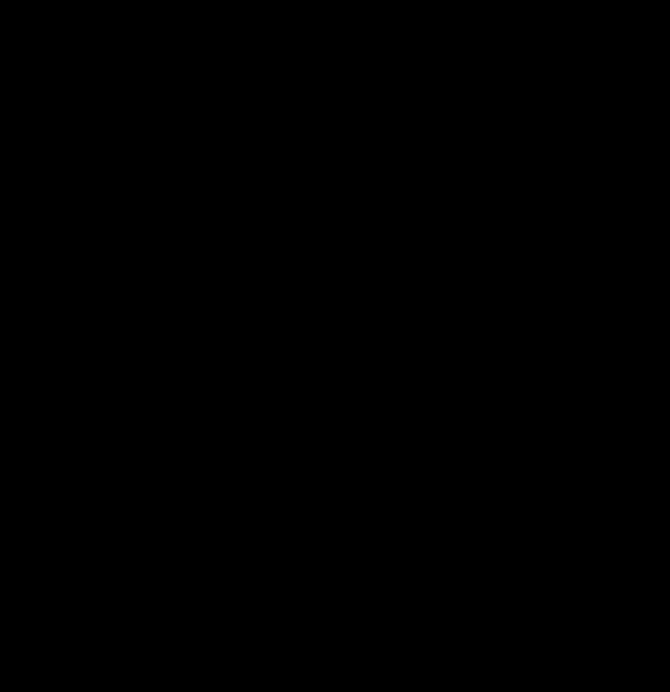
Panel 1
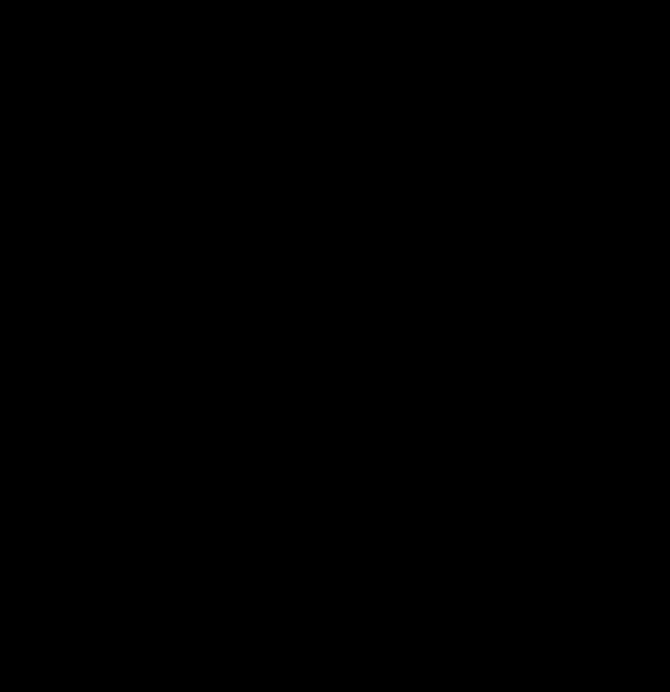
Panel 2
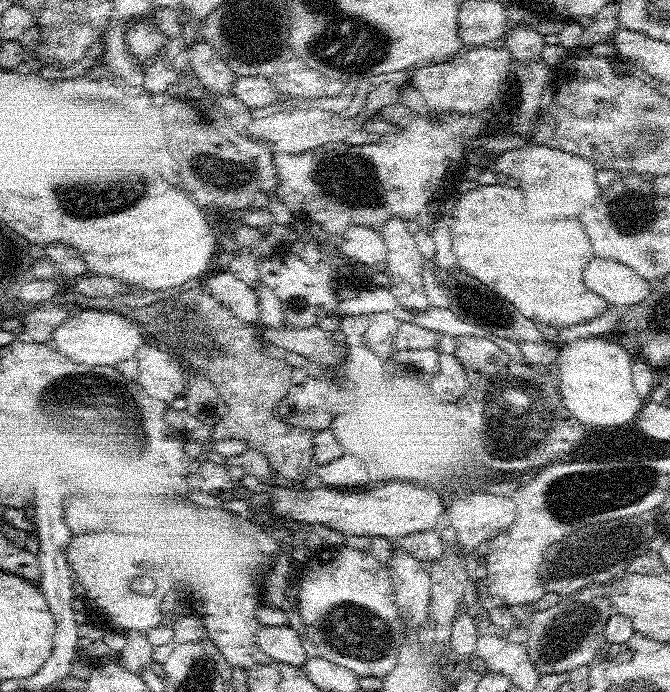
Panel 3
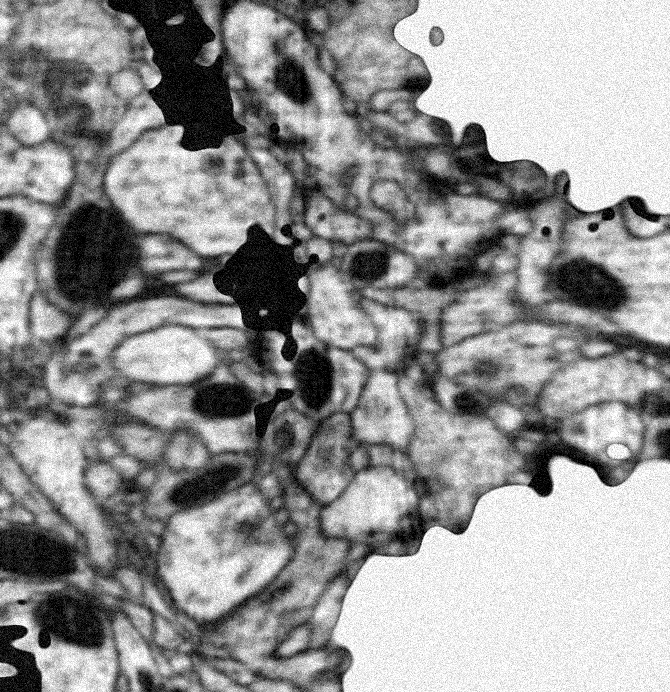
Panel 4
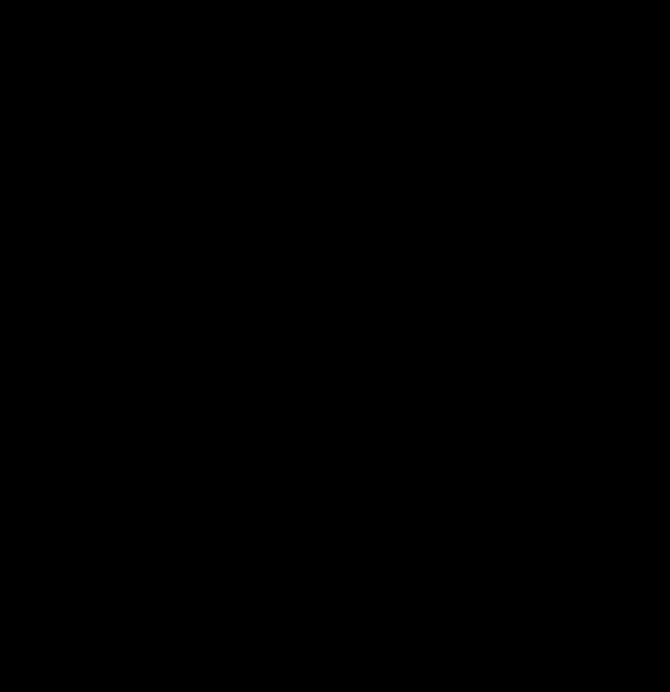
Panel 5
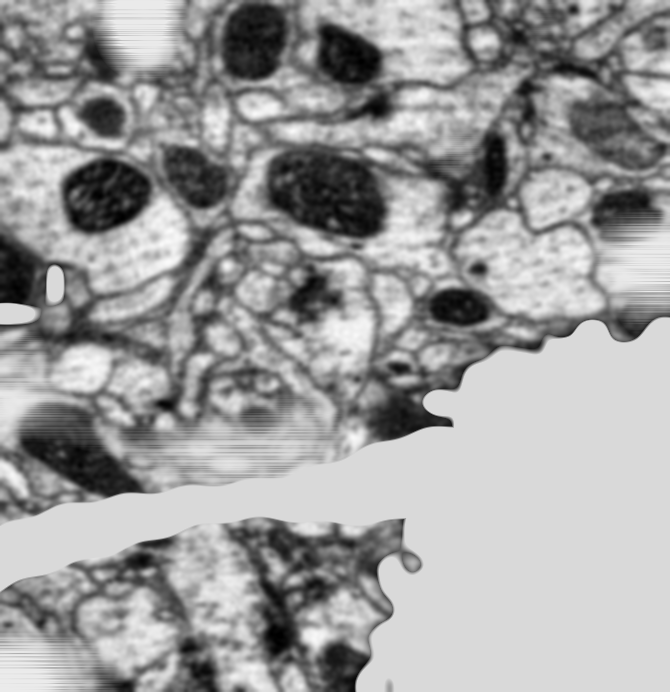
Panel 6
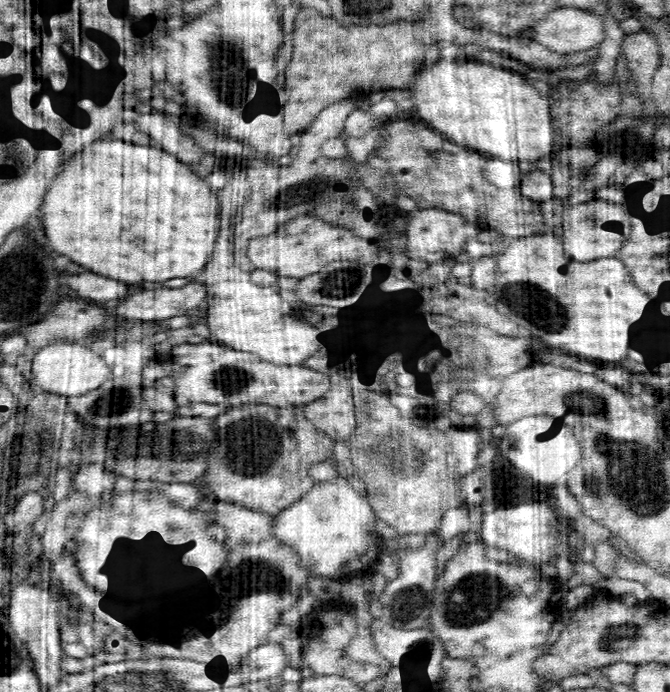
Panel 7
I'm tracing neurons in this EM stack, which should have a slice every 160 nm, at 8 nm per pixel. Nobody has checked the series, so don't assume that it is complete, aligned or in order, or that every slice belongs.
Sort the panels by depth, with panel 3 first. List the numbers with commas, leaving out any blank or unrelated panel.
3, 6, 4, 7

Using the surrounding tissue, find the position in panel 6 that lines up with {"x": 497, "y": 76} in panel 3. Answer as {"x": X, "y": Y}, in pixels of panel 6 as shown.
{"x": 487, "y": 99}

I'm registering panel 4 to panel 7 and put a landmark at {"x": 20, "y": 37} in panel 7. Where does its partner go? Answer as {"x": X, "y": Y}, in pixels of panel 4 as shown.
{"x": 108, "y": 17}

